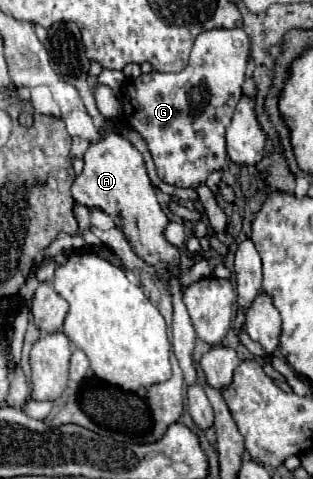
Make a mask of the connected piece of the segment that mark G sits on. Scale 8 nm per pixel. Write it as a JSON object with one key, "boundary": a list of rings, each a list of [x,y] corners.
{"boundary":[[[213,28],[205,30],[197,36],[195,46],[189,56],[187,68],[181,72],[149,72],[141,74],[139,78],[131,80],[123,92],[123,118],[125,122],[145,140],[155,168],[157,176],[171,186],[183,186],[183,188],[197,188],[207,180],[207,176],[215,170],[221,170],[227,164],[227,152],[225,152],[225,128],[231,124],[231,114],[241,100],[241,86],[245,82],[245,68],[249,60],[249,36],[243,28]]]}

